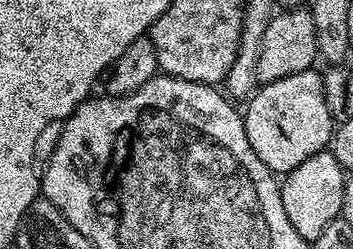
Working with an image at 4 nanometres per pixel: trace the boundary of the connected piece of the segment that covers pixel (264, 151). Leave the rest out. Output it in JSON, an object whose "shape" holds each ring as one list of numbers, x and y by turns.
{"shape":[[309,68,305,71,297,71,297,75,285,75,285,79,260,84,246,102,246,105,248,104,247,113,245,109,242,114,245,135,253,151,257,151,261,163,268,165,271,172,276,175,286,175,289,171,293,171,293,167,305,163,309,155,322,153,330,146,331,135,335,131,337,122,331,116,329,103,325,103,323,73,315,72,314,68]]}

